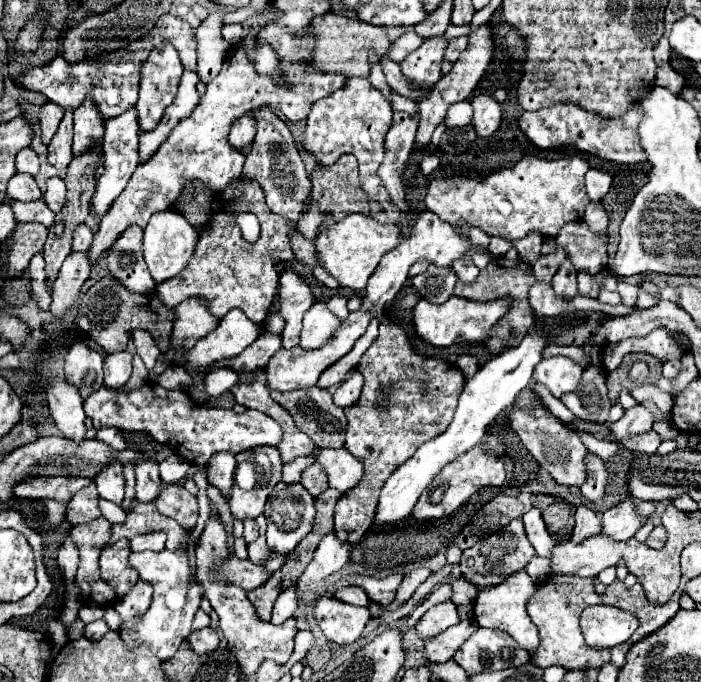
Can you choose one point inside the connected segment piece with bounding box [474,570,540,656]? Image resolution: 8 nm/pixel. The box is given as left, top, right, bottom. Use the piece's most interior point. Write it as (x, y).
(504, 607)

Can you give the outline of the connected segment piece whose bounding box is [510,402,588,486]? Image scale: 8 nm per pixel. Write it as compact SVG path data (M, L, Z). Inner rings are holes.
M542 402L538 404L538 410L534 414L526 414L526 412L512 412L510 418L510 426L512 430L516 430L516 434L520 436L522 444L526 446L526 450L534 456L534 460L550 472L550 476L564 486L582 486L588 478L588 468L586 468L586 446L582 444L580 436L576 432L572 432L570 428L562 426L558 422L558 418L554 418L544 406Z

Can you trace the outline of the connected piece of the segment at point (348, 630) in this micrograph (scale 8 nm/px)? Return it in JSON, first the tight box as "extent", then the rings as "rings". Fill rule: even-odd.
{"extent":[314,596,370,646],"rings":[[[322,596],[316,602],[314,616],[318,618],[322,632],[330,642],[346,646],[362,636],[362,630],[370,620],[370,610],[342,604],[336,598]]]}

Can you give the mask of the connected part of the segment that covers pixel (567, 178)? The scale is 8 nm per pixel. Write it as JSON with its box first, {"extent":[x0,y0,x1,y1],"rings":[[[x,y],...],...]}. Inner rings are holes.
{"extent":[424,155,590,240],"rings":[[[566,155],[560,160],[524,156],[512,168],[498,170],[484,182],[464,178],[432,180],[426,186],[424,206],[436,212],[444,222],[450,222],[462,236],[468,236],[468,230],[458,224],[460,218],[464,218],[468,226],[508,240],[520,240],[532,230],[554,238],[564,224],[582,220],[584,208],[590,202],[584,186],[584,174],[588,170],[590,164],[579,155]]]}

